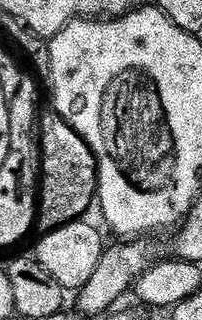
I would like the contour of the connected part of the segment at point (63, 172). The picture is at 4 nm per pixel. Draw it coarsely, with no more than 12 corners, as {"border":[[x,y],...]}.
{"border":[[61,115],[41,118],[37,230],[78,222],[99,167]]}

